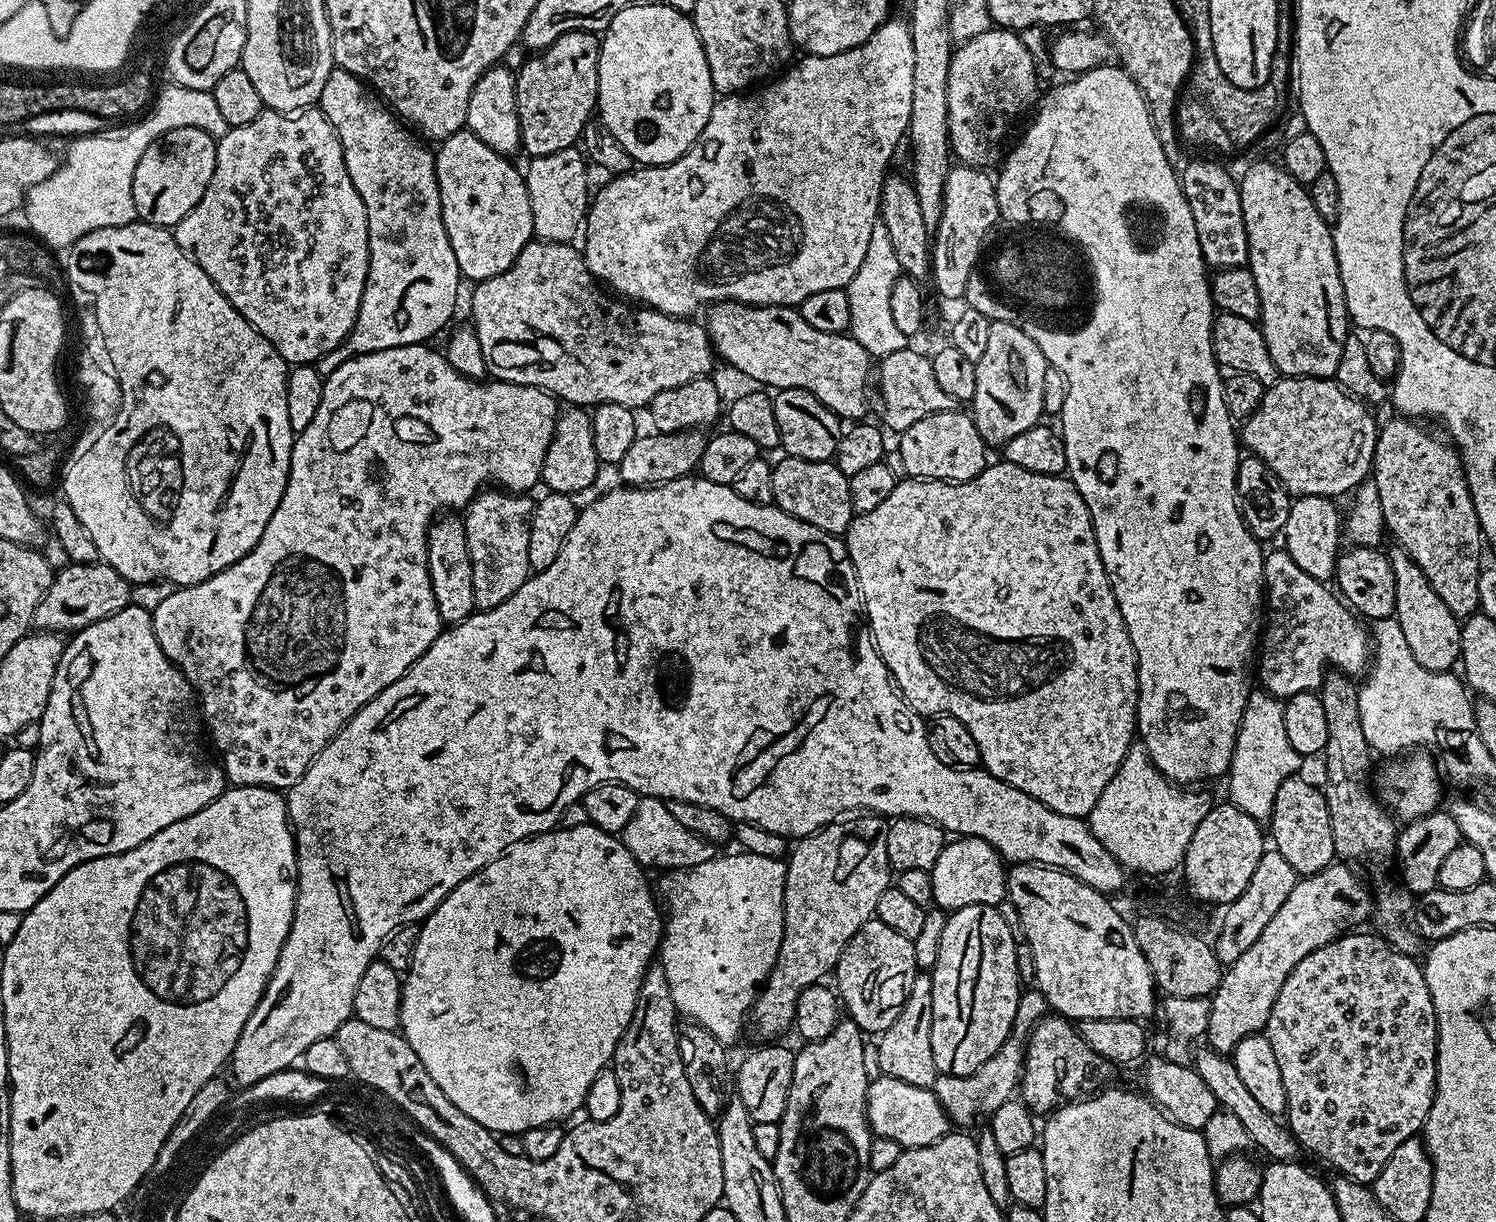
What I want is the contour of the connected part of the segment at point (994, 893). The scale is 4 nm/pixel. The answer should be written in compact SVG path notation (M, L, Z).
M961 837L953 841L944 846L930 869L933 903L946 912L970 905L999 907L1007 899L1007 867L1003 857L985 840L976 837Z

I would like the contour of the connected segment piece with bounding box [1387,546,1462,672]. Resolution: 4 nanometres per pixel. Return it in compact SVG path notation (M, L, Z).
M1396 546L1393 549L1393 552L1387 553L1387 558L1394 570L1394 618L1398 626L1402 626L1402 634L1410 645L1410 654L1414 654L1414 662L1426 670L1452 672L1460 660L1461 621L1452 613L1450 606L1438 598L1434 586L1430 586L1430 578L1418 570L1418 562L1414 562L1414 558L1410 558L1403 548Z

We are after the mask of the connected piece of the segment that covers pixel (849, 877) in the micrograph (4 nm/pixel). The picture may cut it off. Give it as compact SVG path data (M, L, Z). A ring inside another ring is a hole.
M856 814L851 818L830 823L820 831L813 832L811 836L795 841L786 860L788 873L784 887L782 946L778 950L778 958L768 979L756 993L756 1001L750 1009L750 1032L752 1028L754 1035L761 1036L761 1041L775 1041L779 1032L784 1032L787 1028L789 1031L793 1027L798 994L811 984L821 983L825 979L824 975L827 972L829 975L835 969L850 938L858 934L858 930L866 921L875 917L878 898L882 898L882 894L890 887L890 869L886 854L887 833L888 824L885 817L879 814Z

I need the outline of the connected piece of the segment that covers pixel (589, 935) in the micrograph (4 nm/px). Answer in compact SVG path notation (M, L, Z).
M589 823L573 826L569 829L557 826L550 832L540 832L536 836L531 836L529 840L519 840L518 843L510 845L505 852L500 853L498 858L494 858L494 862L490 862L482 870L478 870L470 878L463 880L462 883L422 921L419 925L418 946L414 946L412 965L409 966L406 975L403 977L402 987L400 989L399 1031L402 1033L404 1040L410 1042L414 1054L418 1054L418 1058L422 1058L422 1066L426 1066L427 1072L430 1073L430 1078L434 1078L434 1082L438 1082L438 1086L442 1086L442 1094L446 1094L446 1098L450 1098L450 1102L454 1102L454 1106L458 1106L458 1110L462 1110L462 1114L470 1114L470 1118L474 1118L474 1122L482 1122L482 1126L486 1126L489 1130L497 1134L522 1134L534 1126L546 1126L547 1124L564 1122L567 1116L574 1115L576 1111L579 1113L581 1109L583 1109L586 1090L590 1090L590 1082L594 1082L594 1078L598 1078L598 1070L609 1067L614 1050L618 1046L618 1042L622 1038L622 1034L626 1030L626 1026L630 1022L630 1018L636 1009L636 999L640 993L640 983L643 982L644 974L648 971L648 965L653 963L654 957L657 955L660 947L662 912L658 907L658 900L654 895L653 885L652 888L648 885L648 880L644 877L644 874L646 874L645 869L635 860L634 854L627 849L627 846L623 843L619 835L602 830L598 826Z

